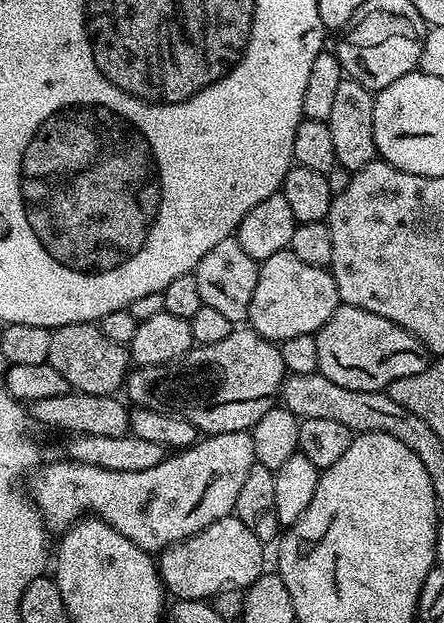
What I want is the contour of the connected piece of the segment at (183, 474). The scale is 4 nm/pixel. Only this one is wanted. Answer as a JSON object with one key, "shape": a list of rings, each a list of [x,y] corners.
{"shape":[[[224,432],[218,436],[212,434],[206,435],[204,438],[198,439],[192,448],[174,451],[172,454],[166,455],[163,462],[159,462],[159,466],[151,466],[151,470],[135,470],[134,472],[124,472],[123,470],[105,470],[99,466],[87,466],[80,464],[68,458],[60,458],[54,464],[38,467],[32,473],[31,479],[27,484],[27,491],[37,509],[41,511],[41,517],[45,519],[46,525],[50,529],[58,528],[64,530],[76,524],[78,520],[85,517],[99,518],[103,522],[107,522],[115,530],[119,530],[119,534],[123,534],[123,538],[127,538],[131,542],[135,542],[135,546],[139,546],[144,552],[150,554],[160,554],[166,548],[172,548],[175,544],[180,544],[187,537],[193,536],[197,532],[202,532],[207,526],[211,526],[211,522],[219,522],[219,518],[230,515],[235,506],[235,498],[239,498],[239,489],[243,486],[243,482],[247,478],[247,470],[251,470],[251,466],[255,463],[255,446],[253,445],[253,437],[249,432]]]}

